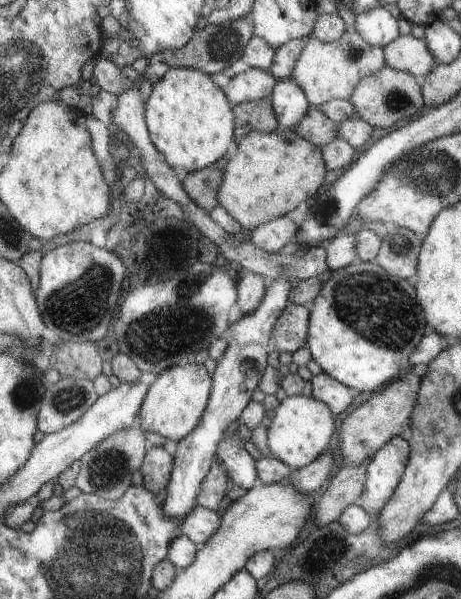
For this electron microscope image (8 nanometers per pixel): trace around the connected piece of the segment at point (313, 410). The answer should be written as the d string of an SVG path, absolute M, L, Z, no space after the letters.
M287 396L271 411L270 420L267 428L267 452L289 465L292 470L317 460L328 449L331 437L336 432L335 417L329 407L312 396Z

